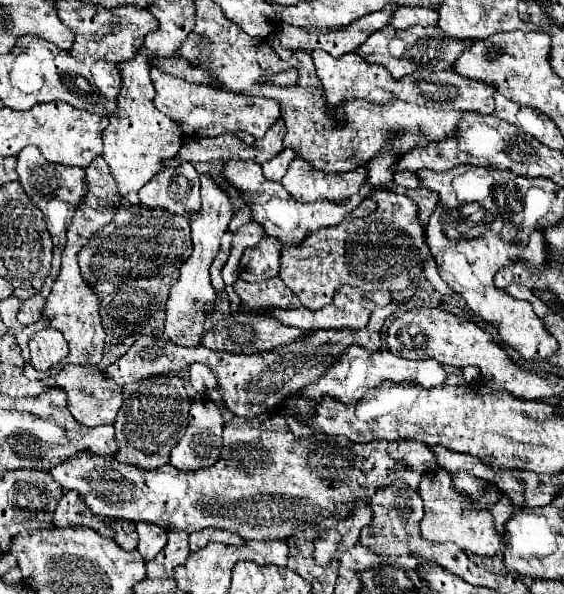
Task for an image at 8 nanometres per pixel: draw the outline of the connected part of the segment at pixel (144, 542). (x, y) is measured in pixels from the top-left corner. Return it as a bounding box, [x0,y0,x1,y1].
[136,522,168,560]

